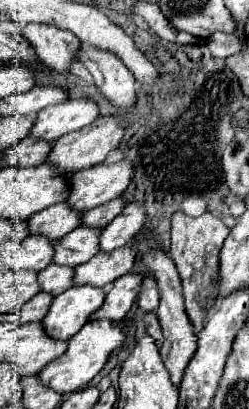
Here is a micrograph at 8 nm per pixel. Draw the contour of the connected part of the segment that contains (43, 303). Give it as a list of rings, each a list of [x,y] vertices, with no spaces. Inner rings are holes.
[[[38,293],[32,297],[32,301],[26,301],[20,307],[20,323],[30,323],[30,321],[40,321],[46,315],[46,309],[50,305],[52,297],[46,297],[46,293]]]

